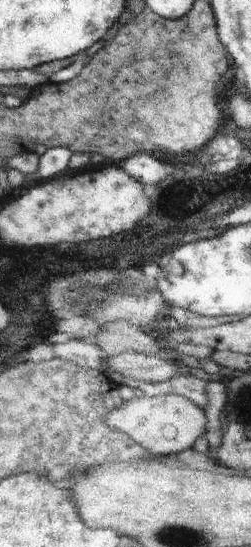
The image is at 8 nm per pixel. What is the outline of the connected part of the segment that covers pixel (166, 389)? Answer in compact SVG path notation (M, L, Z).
M181 373L176 376L170 377L169 380L164 382L137 382L131 378L124 378L123 383L129 387L136 387L141 389L145 396L161 396L167 394L177 394L194 401L203 411L207 403L207 395L205 394L205 387L207 381L190 375L189 373Z

